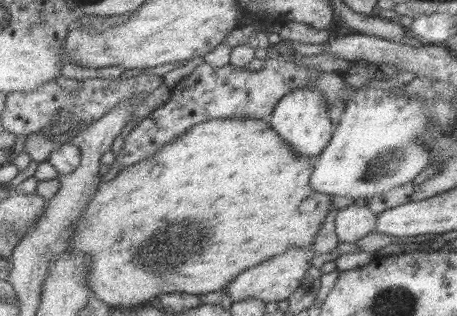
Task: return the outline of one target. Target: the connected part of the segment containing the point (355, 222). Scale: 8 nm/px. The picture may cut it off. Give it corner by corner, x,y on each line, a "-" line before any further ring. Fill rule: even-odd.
356,204
340,208
336,212
334,225
338,242
355,243
375,228
377,213
370,211
368,206

